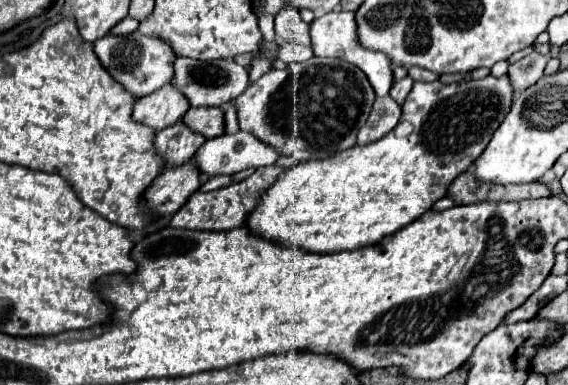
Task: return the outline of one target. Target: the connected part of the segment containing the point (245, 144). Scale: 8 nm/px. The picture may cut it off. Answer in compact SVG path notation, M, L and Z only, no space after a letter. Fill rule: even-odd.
M236 132L236 134L222 134L222 136L206 140L194 154L194 162L196 162L196 168L200 170L200 174L204 174L204 178L212 178L212 176L220 176L220 174L232 176L246 168L270 166L270 164L276 164L278 156L280 154L274 148L268 148L264 142L256 140L252 134Z

